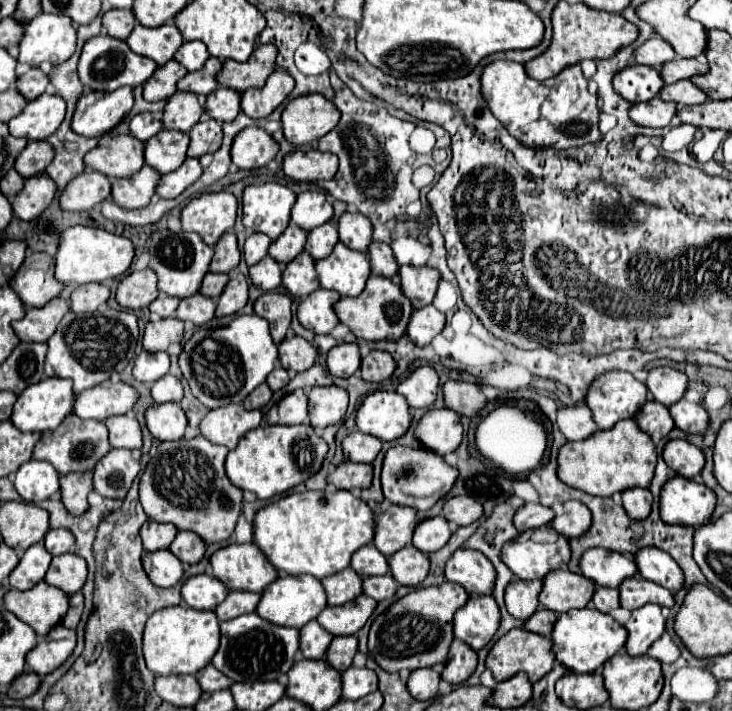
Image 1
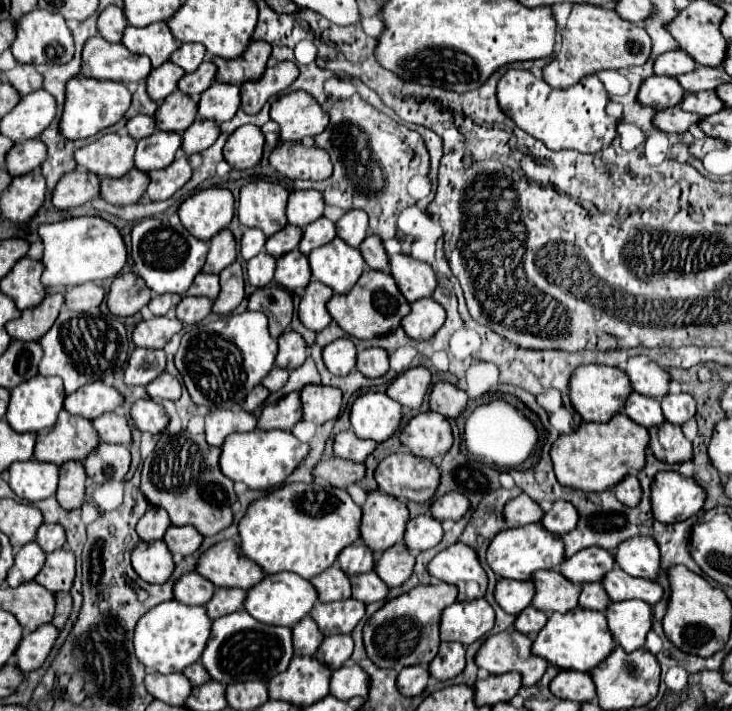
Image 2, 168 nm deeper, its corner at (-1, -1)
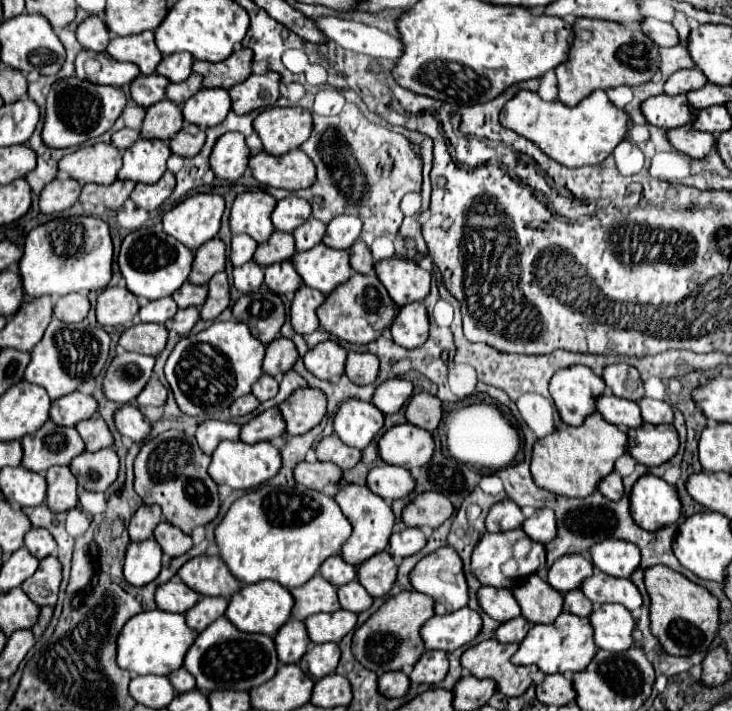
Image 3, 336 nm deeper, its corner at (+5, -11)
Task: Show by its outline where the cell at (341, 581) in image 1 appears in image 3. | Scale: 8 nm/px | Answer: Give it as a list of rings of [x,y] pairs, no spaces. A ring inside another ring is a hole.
[[[315,575],[305,585],[291,589],[291,595],[295,599],[293,617],[301,621],[315,613],[333,613],[341,609],[337,599],[337,589],[321,575]]]

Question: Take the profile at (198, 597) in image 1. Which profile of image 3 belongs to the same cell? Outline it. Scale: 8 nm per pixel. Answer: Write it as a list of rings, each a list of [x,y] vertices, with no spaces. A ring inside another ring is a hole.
[[[171,579],[165,585],[161,585],[155,593],[155,601],[159,609],[171,611],[171,613],[185,613],[189,611],[189,607],[193,607],[197,603],[199,595],[187,587],[185,583]]]

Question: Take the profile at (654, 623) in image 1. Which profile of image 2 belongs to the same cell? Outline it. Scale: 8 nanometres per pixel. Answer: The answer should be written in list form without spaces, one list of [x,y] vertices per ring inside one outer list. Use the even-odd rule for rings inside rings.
[[[619,601],[607,605],[609,631],[623,649],[641,649],[651,629],[651,605],[645,601]]]

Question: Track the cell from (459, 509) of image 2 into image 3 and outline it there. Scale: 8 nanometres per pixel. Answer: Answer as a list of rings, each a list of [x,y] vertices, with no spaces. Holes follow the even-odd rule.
[[[429,491],[429,493],[419,495],[413,503],[409,503],[403,509],[403,523],[407,527],[429,525],[429,527],[437,529],[453,515],[453,511],[455,511],[455,507],[445,495]]]

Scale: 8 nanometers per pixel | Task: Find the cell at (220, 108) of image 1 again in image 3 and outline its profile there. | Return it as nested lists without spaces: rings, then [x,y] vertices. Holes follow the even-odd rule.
[[[201,89],[183,105],[185,121],[209,129],[219,125],[231,111],[231,99],[225,89]]]

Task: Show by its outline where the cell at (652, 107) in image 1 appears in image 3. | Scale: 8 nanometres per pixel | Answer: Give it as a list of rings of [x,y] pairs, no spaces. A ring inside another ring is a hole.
[[[691,125],[677,127],[677,129],[669,129],[667,135],[669,135],[669,143],[677,151],[681,151],[687,157],[693,157],[693,159],[705,157],[715,147],[715,137],[711,133],[697,131]]]

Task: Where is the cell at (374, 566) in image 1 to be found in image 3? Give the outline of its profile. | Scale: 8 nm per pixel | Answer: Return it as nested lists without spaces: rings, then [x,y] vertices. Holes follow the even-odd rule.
[[[341,555],[329,557],[329,559],[321,565],[319,573],[321,573],[321,577],[325,577],[333,587],[341,587],[341,585],[345,585],[345,583],[349,583],[349,581],[353,581],[353,579],[357,577],[357,569],[355,569],[353,565],[349,565],[349,563],[345,563],[345,561],[341,559]]]

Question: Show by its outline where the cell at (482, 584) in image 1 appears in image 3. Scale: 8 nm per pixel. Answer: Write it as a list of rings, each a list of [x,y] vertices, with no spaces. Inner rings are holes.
[[[441,547],[437,551],[429,553],[427,557],[423,557],[411,571],[411,585],[415,587],[415,591],[433,597],[435,615],[453,613],[461,607],[467,607],[467,603],[469,603],[469,585],[467,585],[465,573],[463,573],[463,563],[461,563],[461,557],[457,555],[457,551],[453,551],[451,547]]]

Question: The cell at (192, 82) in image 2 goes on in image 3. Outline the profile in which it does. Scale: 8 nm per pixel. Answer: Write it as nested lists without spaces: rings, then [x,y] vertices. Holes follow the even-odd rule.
[[[191,73],[191,77],[187,81],[183,81],[183,83],[171,83],[167,87],[167,99],[175,101],[177,105],[183,105],[189,97],[193,97],[201,89],[201,81],[203,81],[201,75]]]

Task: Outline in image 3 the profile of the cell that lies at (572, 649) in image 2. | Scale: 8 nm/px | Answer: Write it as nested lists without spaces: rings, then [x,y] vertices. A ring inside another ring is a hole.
[[[561,613],[551,625],[533,625],[525,639],[519,645],[519,651],[511,657],[515,665],[537,665],[543,673],[579,673],[583,671],[593,655],[597,653],[597,645],[593,643],[593,629],[589,621],[571,613]]]

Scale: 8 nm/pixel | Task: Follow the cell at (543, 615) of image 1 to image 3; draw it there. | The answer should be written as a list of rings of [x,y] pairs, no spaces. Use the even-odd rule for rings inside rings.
[[[515,617],[503,625],[499,625],[495,637],[501,643],[521,643],[521,639],[527,635],[531,623],[525,617]]]

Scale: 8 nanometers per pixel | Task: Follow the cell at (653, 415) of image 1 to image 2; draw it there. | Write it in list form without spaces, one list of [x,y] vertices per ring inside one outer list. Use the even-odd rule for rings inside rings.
[[[629,393],[629,397],[625,399],[625,405],[623,405],[623,413],[647,429],[661,425],[665,421],[659,401],[655,401],[651,397],[643,397],[639,393]]]

